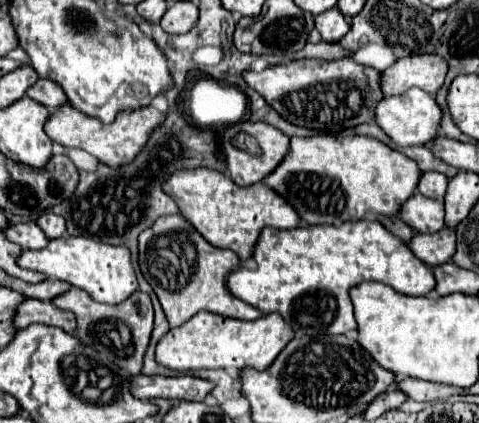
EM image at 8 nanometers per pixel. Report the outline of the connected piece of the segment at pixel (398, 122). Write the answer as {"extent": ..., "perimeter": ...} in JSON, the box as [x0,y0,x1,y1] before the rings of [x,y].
{"extent":[377,88,443,146],"perimeter":[[[411,88],[409,92],[401,96],[389,96],[383,98],[377,106],[377,124],[387,132],[387,136],[399,144],[399,146],[425,146],[431,140],[439,138],[439,128],[441,128],[441,118],[443,112],[435,98],[429,92],[423,92],[419,88]]]}

